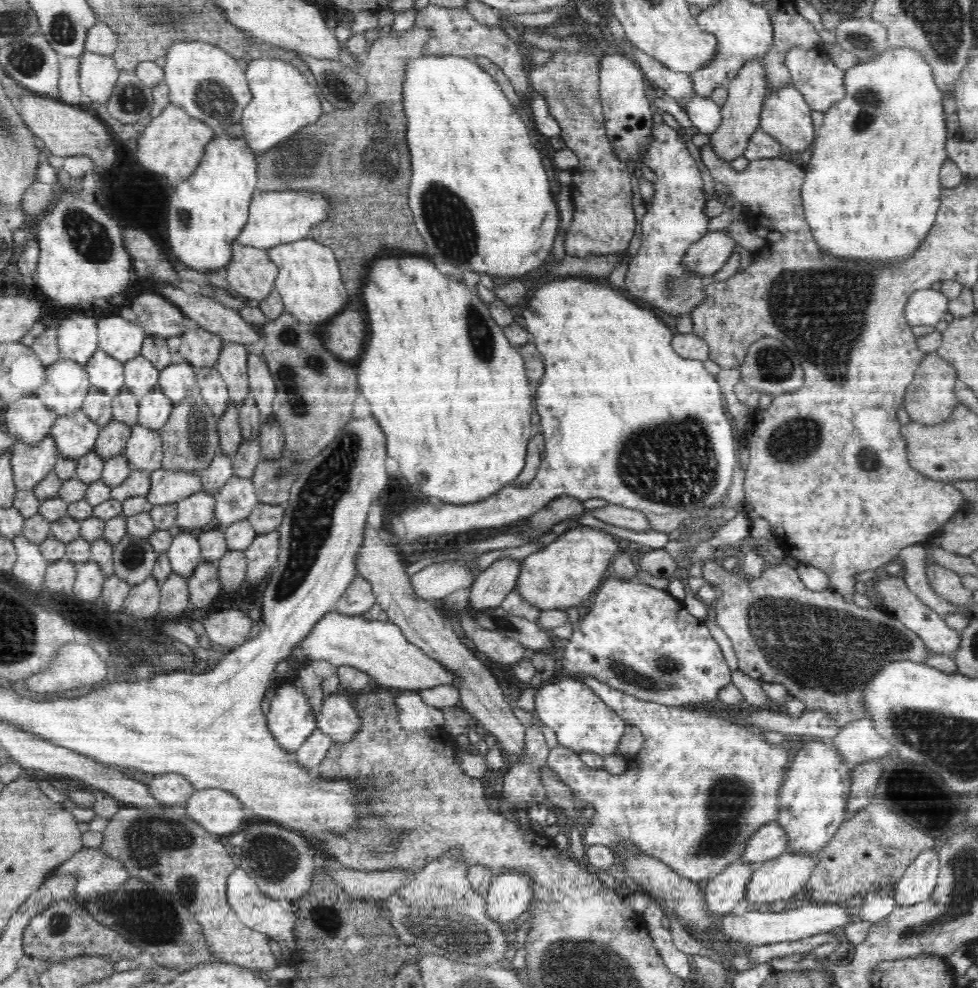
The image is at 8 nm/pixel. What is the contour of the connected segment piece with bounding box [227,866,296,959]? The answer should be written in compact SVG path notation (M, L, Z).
M241 866L236 867L227 880L227 900L233 911L237 913L239 920L248 928L261 932L274 942L278 942L283 959L286 956L291 956L291 953L296 950L293 932L291 932L294 925L294 910L296 909L294 902L266 898L252 877Z

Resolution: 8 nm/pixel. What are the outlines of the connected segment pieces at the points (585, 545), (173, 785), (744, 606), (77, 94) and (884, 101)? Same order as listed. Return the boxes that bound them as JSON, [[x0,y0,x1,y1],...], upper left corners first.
[[515,525,623,611],[148,774,195,806],[702,561,931,728],[58,57,86,106],[801,47,948,263]]

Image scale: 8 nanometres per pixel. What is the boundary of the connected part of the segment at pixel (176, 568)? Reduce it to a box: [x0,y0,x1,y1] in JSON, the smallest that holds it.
[167,530,203,578]

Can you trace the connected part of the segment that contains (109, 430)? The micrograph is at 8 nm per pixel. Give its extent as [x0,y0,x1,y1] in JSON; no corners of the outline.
[95,419,130,460]

